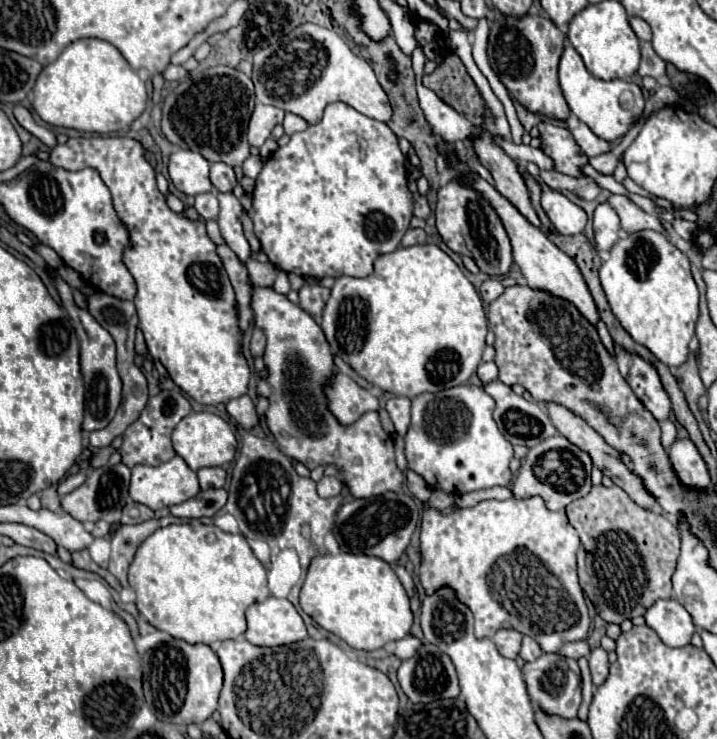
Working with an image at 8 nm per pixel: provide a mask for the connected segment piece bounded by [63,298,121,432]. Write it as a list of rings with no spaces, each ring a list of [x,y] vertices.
[[[65,298],[63,304],[73,320],[73,328],[81,342],[81,372],[83,372],[85,392],[87,392],[83,428],[89,432],[101,430],[113,420],[113,416],[119,408],[119,402],[121,402],[121,378],[119,378],[117,366],[115,366],[115,342],[113,342],[111,334],[103,326],[99,326],[99,322],[87,310],[81,310],[79,306],[75,306],[71,298]]]

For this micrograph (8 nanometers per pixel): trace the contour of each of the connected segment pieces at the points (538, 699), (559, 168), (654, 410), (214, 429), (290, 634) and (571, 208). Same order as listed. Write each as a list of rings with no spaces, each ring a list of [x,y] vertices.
[[[541,654],[537,660],[523,666],[527,692],[533,704],[547,714],[559,714],[563,718],[575,718],[581,706],[581,674],[575,660],[561,654]]]
[[[539,122],[537,128],[541,134],[541,150],[553,160],[555,172],[583,178],[585,174],[581,172],[581,168],[587,164],[589,158],[571,136],[571,130],[555,126],[551,122]]]
[[[615,346],[615,360],[621,376],[627,380],[635,396],[643,402],[643,406],[661,422],[671,414],[671,400],[665,388],[661,386],[657,370],[653,370],[651,362],[645,358],[637,358],[637,354],[629,354],[629,350],[621,350]]]
[[[191,412],[185,416],[171,434],[175,452],[189,464],[191,470],[199,470],[205,466],[225,466],[235,458],[237,440],[231,426],[217,414],[211,412]]]
[[[269,596],[265,602],[255,602],[253,606],[249,606],[245,614],[247,614],[245,638],[255,646],[283,646],[307,638],[305,622],[289,600]]]
[[[541,186],[541,190],[541,208],[545,210],[559,234],[571,236],[585,230],[587,214],[575,202],[571,202],[567,196],[559,192],[553,192],[547,186]]]

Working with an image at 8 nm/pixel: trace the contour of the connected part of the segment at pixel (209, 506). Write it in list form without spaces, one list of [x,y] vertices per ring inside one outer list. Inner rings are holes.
[[[223,488],[217,490],[201,490],[195,498],[185,500],[177,506],[171,506],[171,514],[179,518],[211,518],[215,512],[219,512],[227,502],[227,492]]]

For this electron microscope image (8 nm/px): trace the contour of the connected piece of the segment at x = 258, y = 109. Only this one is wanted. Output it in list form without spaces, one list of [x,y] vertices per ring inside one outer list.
[[[257,104],[251,114],[251,122],[249,122],[249,144],[261,148],[263,142],[269,138],[273,126],[283,122],[283,114],[285,112],[277,106]]]

